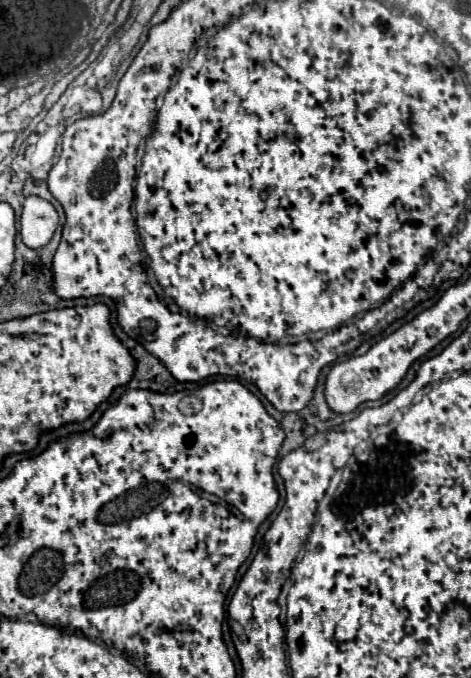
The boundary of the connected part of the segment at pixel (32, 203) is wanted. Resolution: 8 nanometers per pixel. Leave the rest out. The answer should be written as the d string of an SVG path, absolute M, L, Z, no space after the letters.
M38 196L24 200L24 212L20 218L20 236L28 248L46 246L58 226L58 214L54 206Z

